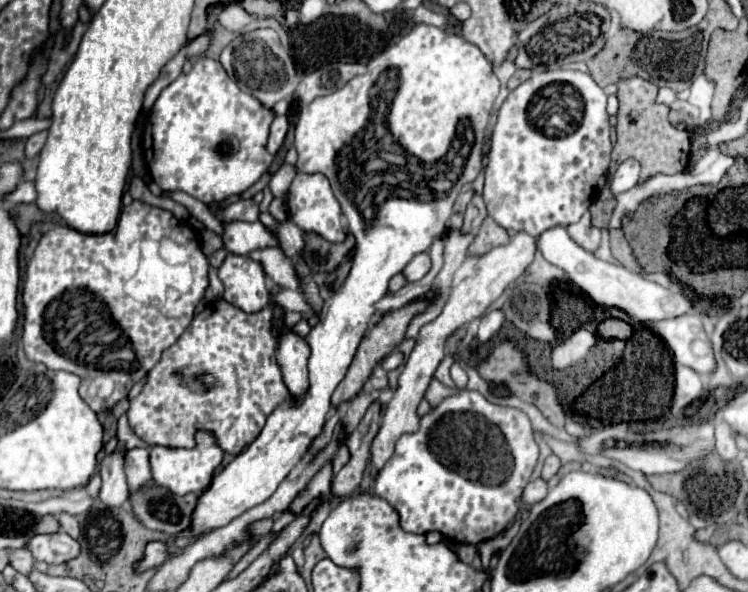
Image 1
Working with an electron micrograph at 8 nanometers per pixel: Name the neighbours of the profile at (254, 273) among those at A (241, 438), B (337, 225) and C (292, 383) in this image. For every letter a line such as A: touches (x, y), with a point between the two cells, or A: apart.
A: touches (241, 308)
B: apart
C: apart

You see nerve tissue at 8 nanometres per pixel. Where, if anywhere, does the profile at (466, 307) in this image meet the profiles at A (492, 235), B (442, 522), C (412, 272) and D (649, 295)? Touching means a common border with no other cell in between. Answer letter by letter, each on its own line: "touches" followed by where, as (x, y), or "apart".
A: touches (496, 246)
B: touches (395, 445)
C: apart
D: touches (535, 245)

